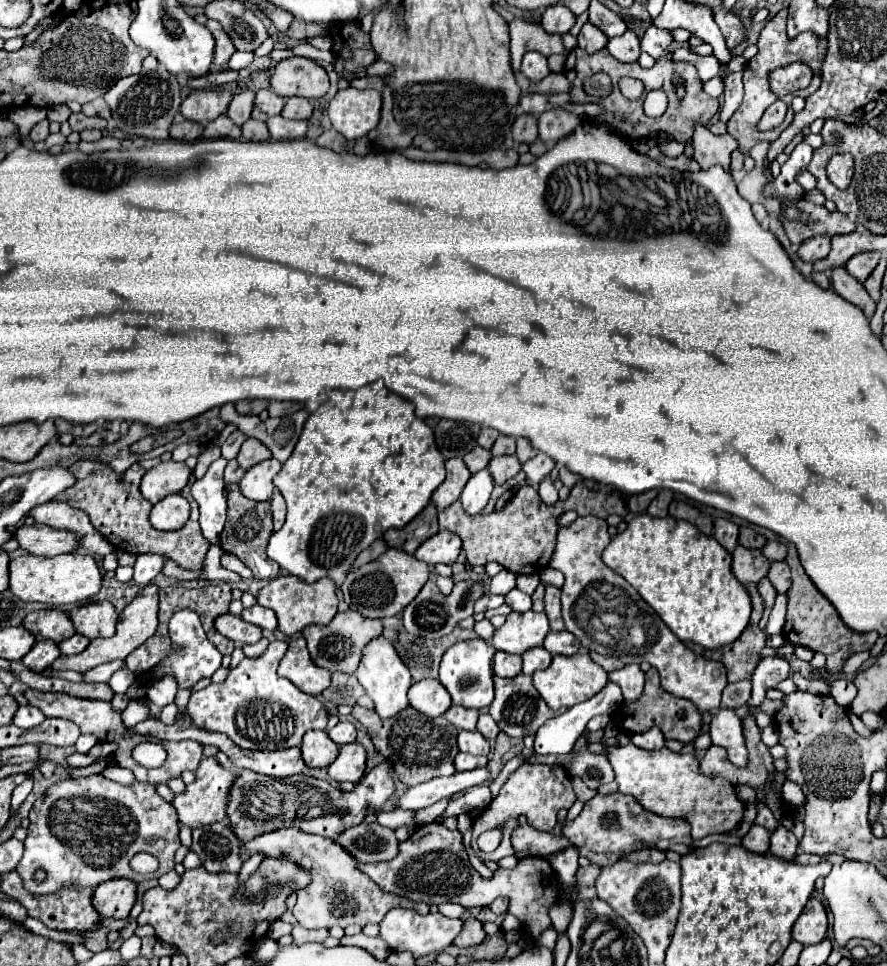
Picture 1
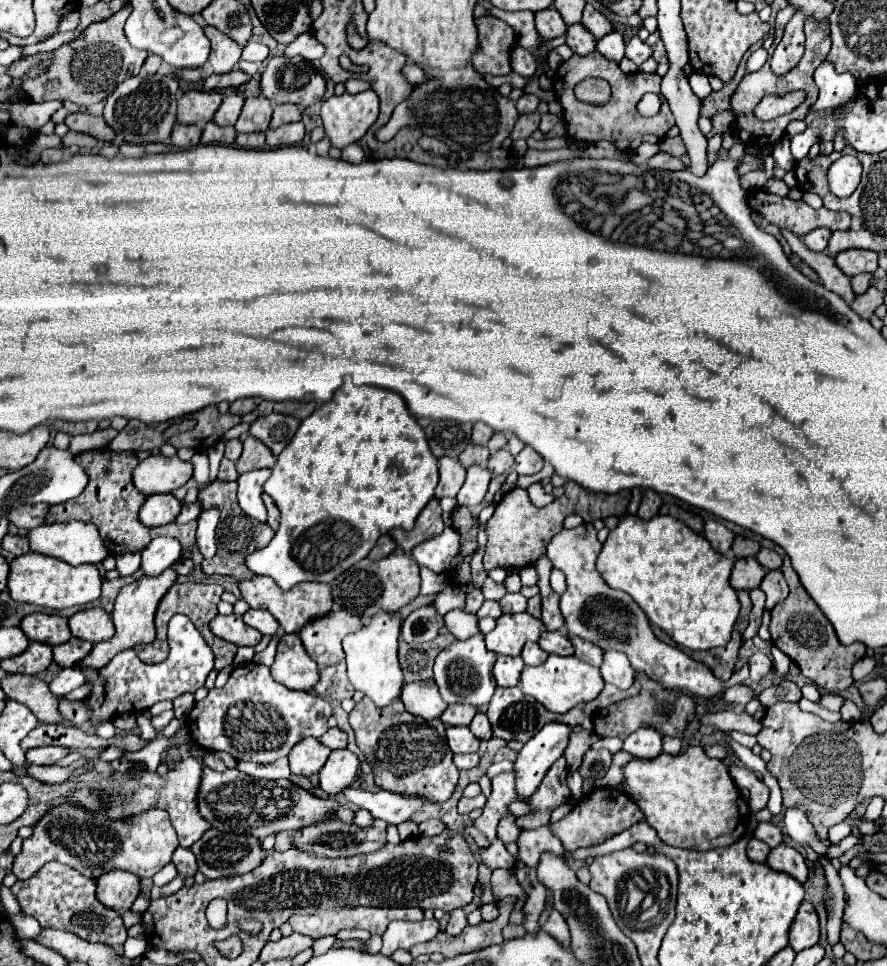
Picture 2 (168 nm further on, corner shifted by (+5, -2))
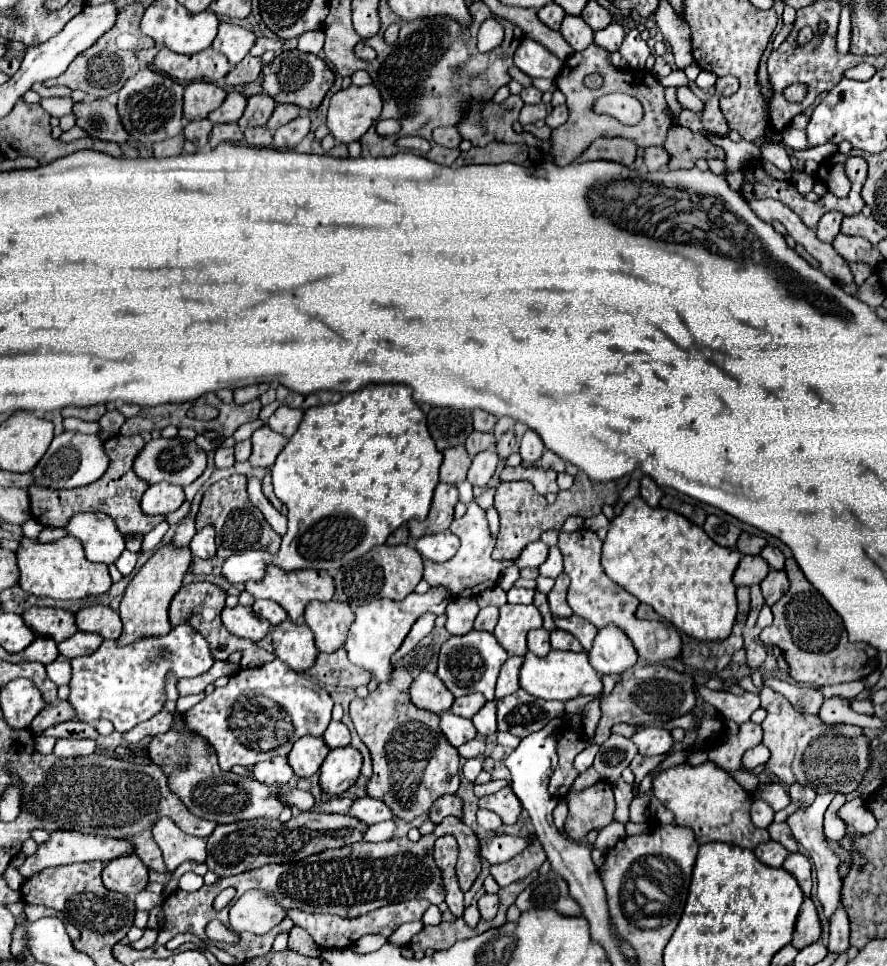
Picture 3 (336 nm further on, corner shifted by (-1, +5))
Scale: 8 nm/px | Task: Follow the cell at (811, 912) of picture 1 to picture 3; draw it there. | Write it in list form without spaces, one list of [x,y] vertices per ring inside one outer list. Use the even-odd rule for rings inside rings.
[[[807,897],[801,905],[799,917],[797,917],[797,925],[795,925],[795,933],[793,933],[793,941],[791,945],[797,949],[803,949],[811,943],[815,943],[821,937],[821,923],[819,923],[819,915],[817,915],[817,907],[815,903]]]

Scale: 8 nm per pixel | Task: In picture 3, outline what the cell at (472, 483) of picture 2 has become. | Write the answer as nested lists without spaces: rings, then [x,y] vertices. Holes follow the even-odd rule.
[[[487,449],[487,451],[479,453],[479,455],[475,455],[473,465],[469,467],[467,481],[473,487],[487,487],[489,479],[493,477],[493,473],[497,469],[497,463],[499,463],[499,457],[497,457],[495,449]]]

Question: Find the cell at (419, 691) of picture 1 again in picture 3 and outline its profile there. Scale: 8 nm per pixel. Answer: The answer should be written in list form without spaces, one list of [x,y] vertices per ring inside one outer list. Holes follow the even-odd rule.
[[[419,673],[419,677],[415,677],[415,681],[411,683],[409,695],[415,707],[431,713],[443,713],[455,701],[455,697],[447,693],[447,687],[443,685],[443,681],[439,681],[435,673]]]

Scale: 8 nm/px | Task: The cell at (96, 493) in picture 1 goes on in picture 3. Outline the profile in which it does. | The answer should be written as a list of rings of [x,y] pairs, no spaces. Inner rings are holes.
[[[115,435],[109,441],[105,441],[105,453],[109,457],[109,467],[103,473],[103,477],[91,485],[85,485],[83,489],[73,489],[73,491],[53,491],[53,489],[39,489],[39,487],[29,487],[29,497],[31,497],[31,511],[33,517],[43,525],[43,527],[63,527],[69,517],[75,513],[83,511],[101,511],[107,513],[121,535],[145,535],[149,533],[157,523],[161,523],[161,515],[145,515],[141,511],[141,497],[147,491],[147,483],[141,481],[135,471],[133,471],[133,461],[143,449],[143,439],[139,435],[133,437],[123,437]]]

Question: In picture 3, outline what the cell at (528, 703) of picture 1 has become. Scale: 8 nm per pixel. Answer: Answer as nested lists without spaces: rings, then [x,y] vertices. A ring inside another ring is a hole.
[[[523,689],[497,701],[499,731],[509,731],[517,737],[527,737],[543,729],[551,719],[565,713],[563,701],[545,701],[529,695]]]

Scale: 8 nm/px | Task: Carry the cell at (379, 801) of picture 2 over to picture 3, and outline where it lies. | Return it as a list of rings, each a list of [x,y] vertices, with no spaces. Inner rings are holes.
[[[365,795],[365,797],[361,797],[361,799],[357,799],[353,803],[351,815],[357,817],[357,819],[361,819],[361,821],[365,821],[367,825],[375,825],[379,821],[387,821],[387,819],[395,817],[393,811],[391,811],[391,807],[385,801],[369,797],[369,795]]]

